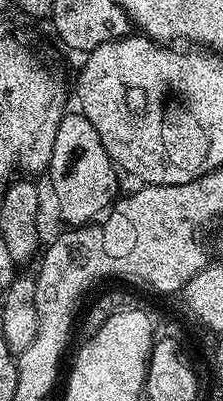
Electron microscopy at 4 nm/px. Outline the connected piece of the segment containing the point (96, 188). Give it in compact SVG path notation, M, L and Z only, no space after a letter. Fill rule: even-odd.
M78 110L67 111L56 130L49 176L50 188L58 199L58 212L66 226L81 226L99 219L120 192L120 176L114 161L108 150L104 150L96 126L92 126L92 122L88 122L88 118Z

